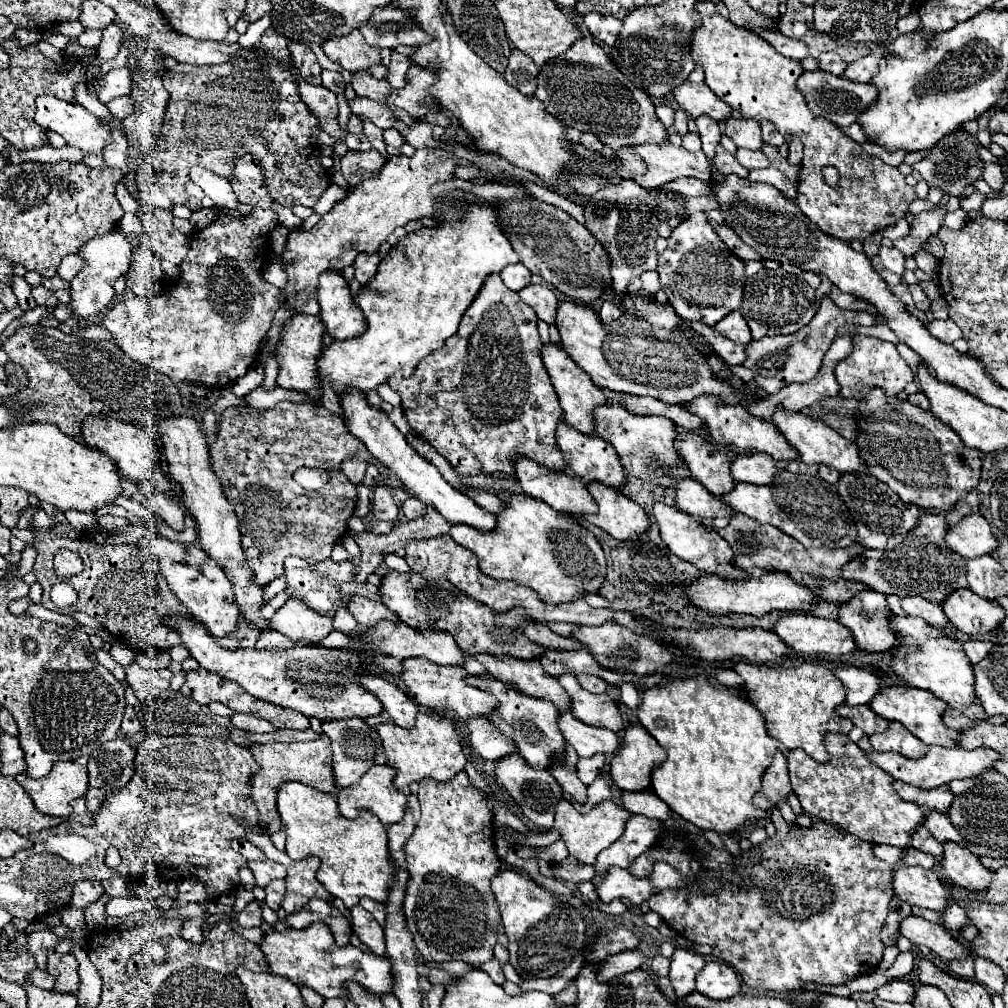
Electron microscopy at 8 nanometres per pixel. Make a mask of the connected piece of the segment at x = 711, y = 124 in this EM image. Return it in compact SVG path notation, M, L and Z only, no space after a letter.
M706 115L698 117L696 119L696 125L698 125L698 133L702 137L702 151L706 153L708 159L712 159L714 157L714 147L718 145L720 135L722 135L720 133L720 127L718 127L718 123L714 119L710 119Z

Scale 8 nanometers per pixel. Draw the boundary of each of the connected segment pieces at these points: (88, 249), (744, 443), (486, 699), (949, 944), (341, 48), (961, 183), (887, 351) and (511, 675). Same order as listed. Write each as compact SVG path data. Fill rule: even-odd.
M106 233L102 237L94 237L90 243L86 243L86 247L82 247L80 255L86 259L86 267L72 279L72 287L70 287L70 311L76 315L78 321L86 321L94 315L100 315L112 301L115 296L112 283L122 277L128 267L130 267L130 243L126 241L124 235L120 233Z
M700 395L694 401L690 401L686 405L686 409L692 415L702 419L702 423L706 425L708 433L712 435L712 439L716 443L726 446L736 455L749 455L758 451L758 453L768 453L774 459L786 459L786 461L792 461L792 459L798 457L798 451L790 443L786 443L784 435L770 421L750 415L748 409L740 403L738 405L728 405L716 395Z
M410 657L402 663L402 673L400 673L400 681L404 683L404 687L410 691L412 699L418 705L424 707L438 707L438 709L450 709L454 711L460 719L468 719L472 715L488 715L496 703L496 699L492 695L488 695L486 691L466 685L464 677L466 677L466 669L458 667L458 665L438 665L438 663L430 663L426 659L416 659Z
M910 915L910 917L906 917L906 919L902 919L898 923L898 929L900 929L900 935L910 939L914 945L926 945L926 947L930 947L934 953L938 953L946 961L970 955L960 945L958 939L950 937L940 925L930 923L926 919L922 919L922 917Z
M360 31L328 39L326 43L322 43L322 49L332 61L336 61L338 65L342 65L342 69L348 69L352 73L370 65L382 65L380 49L368 45Z
M962 139L952 149L934 149L912 167L926 179L928 187L940 187L944 193L960 197L968 185L982 175L982 161L976 149L978 141Z
M854 337L854 351L836 365L836 379L840 383L842 397L862 397L868 387L882 387L890 395L898 395L912 379L914 373L908 363L900 357L894 343L886 343L876 337Z
M476 655L476 659L492 673L496 679L514 685L526 695L546 699L556 703L560 711L568 711L570 699L562 685L544 673L540 661L536 659L514 659L510 655Z

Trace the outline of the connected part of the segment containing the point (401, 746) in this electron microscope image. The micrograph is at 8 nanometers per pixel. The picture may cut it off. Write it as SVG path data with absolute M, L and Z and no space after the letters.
M420 711L416 717L416 725L412 729L404 729L392 723L376 725L374 729L382 739L386 765L396 769L396 775L392 781L396 789L402 789L424 777L432 777L438 781L450 781L466 765L466 757L464 757L460 739L454 729L454 721L448 717L436 715L432 711Z

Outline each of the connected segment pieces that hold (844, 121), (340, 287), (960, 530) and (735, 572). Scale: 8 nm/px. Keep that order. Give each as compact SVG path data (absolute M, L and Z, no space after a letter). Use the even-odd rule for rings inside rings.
M806 71L798 79L798 89L806 95L808 107L822 115L824 119L830 119L838 127L846 127L858 119L860 113L870 109L878 99L878 89L872 83L856 83L846 77L836 77L826 71Z
M324 271L318 287L320 319L332 339L348 339L366 331L366 319L350 295L340 271Z
M966 515L956 527L946 531L946 545L964 559L988 555L998 541L982 515Z
M654 503L654 517L656 517L658 529L660 529L660 537L670 547L670 551L684 561L694 563L698 567L698 571L716 573L726 579L746 579L748 577L742 569L732 565L732 549L714 529L702 525L688 513L682 513L676 507L664 505L664 503Z

